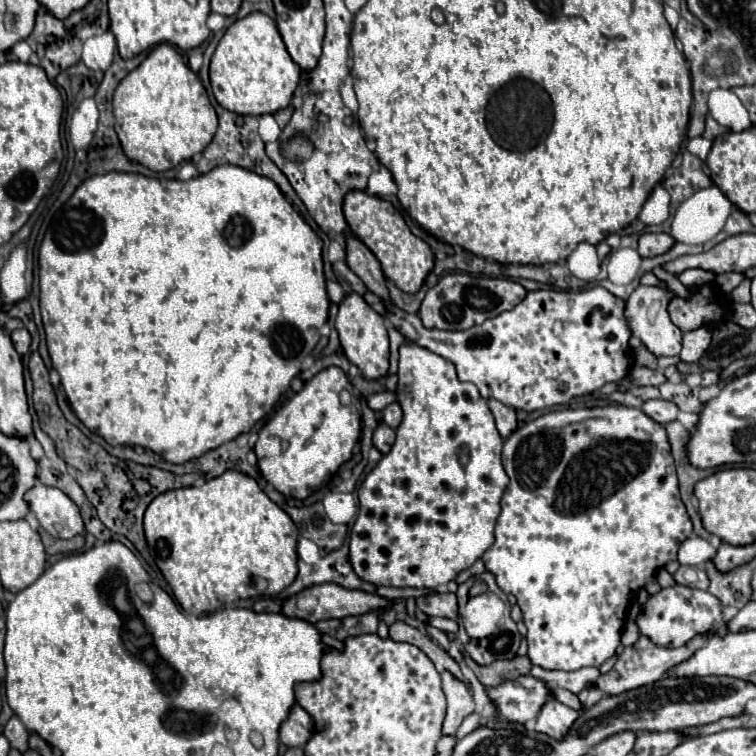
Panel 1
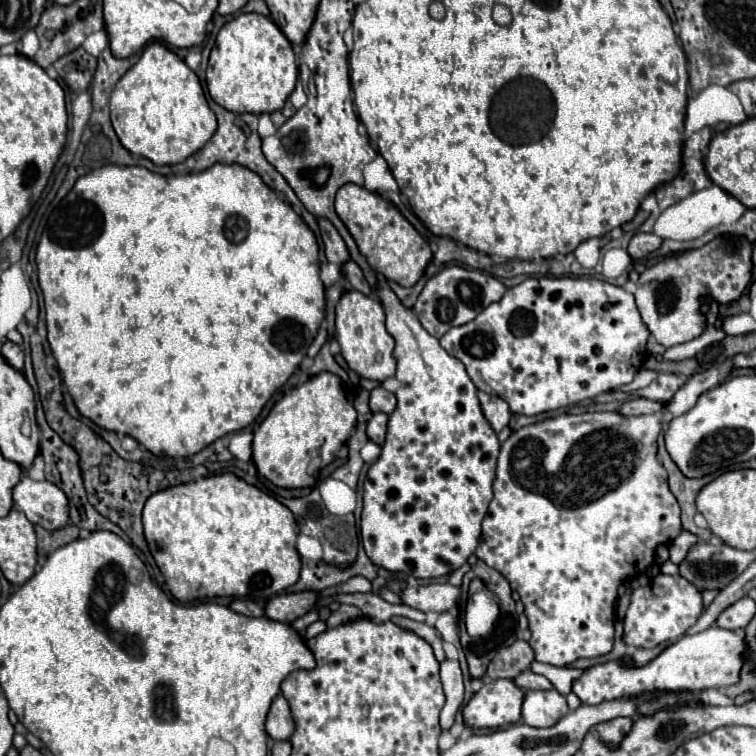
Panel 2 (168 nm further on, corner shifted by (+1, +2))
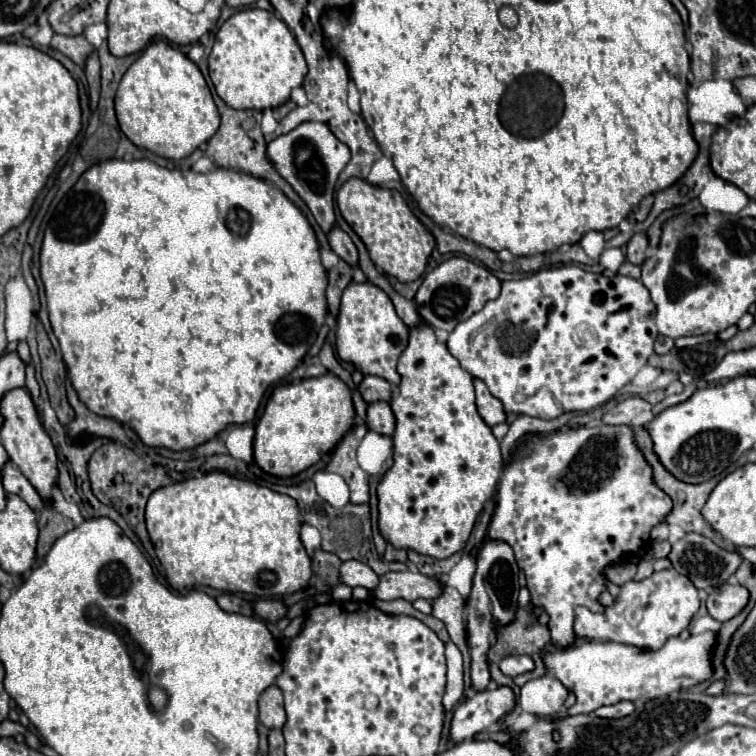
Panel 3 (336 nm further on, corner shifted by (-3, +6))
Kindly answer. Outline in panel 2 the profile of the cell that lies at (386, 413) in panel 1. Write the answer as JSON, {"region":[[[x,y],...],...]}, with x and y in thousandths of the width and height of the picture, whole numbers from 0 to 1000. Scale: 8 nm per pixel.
{"region":[[[500,512],[489,520],[489,541],[492,546],[511,546],[516,549],[524,541],[521,520],[513,520],[508,512]]]}

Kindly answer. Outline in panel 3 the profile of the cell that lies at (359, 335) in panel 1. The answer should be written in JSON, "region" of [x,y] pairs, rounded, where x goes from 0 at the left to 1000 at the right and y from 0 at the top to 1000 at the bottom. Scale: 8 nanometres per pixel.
{"region":[[[463,374],[452,388],[452,403],[447,414],[444,464],[452,478],[466,480],[481,496],[497,496],[513,507],[526,509],[529,496],[524,491],[526,472],[540,456],[540,433],[524,417],[516,393],[492,374]]]}

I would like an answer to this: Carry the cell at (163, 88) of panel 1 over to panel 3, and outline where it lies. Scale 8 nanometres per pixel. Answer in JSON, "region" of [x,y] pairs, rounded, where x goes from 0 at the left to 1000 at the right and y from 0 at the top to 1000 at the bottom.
{"region":[[[217,54],[198,57],[188,73],[172,86],[172,91],[164,97],[156,120],[153,120],[153,152],[161,176],[183,194],[198,197],[212,208],[220,210],[243,210],[254,205],[267,189],[272,189],[291,165],[291,152],[283,139],[280,123],[272,112],[272,104],[267,102],[259,83],[254,83],[241,67],[228,65]]]}

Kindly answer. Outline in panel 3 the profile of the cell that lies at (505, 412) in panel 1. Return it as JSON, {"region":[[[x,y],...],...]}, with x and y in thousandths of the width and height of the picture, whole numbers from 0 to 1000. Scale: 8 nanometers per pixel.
{"region":[[[627,501],[627,517],[630,517],[630,538],[632,538],[635,552],[648,565],[659,562],[659,560],[667,560],[669,557],[669,546],[664,541],[664,533],[656,525],[648,522],[646,512],[635,501]]]}

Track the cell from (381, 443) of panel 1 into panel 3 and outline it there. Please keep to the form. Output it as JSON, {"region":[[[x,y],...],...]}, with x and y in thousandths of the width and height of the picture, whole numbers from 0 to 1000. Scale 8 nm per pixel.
{"region":[[[495,530],[487,533],[487,552],[484,552],[484,562],[487,567],[505,573],[505,575],[519,575],[521,573],[521,562],[524,562],[524,552],[516,541],[513,530]]]}

